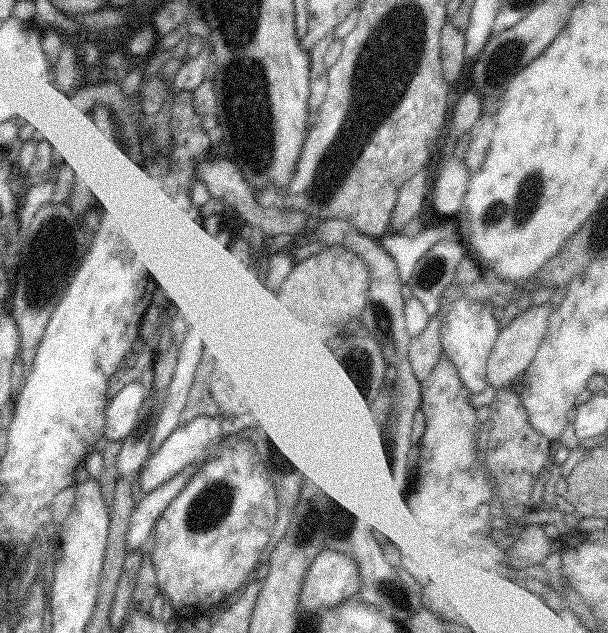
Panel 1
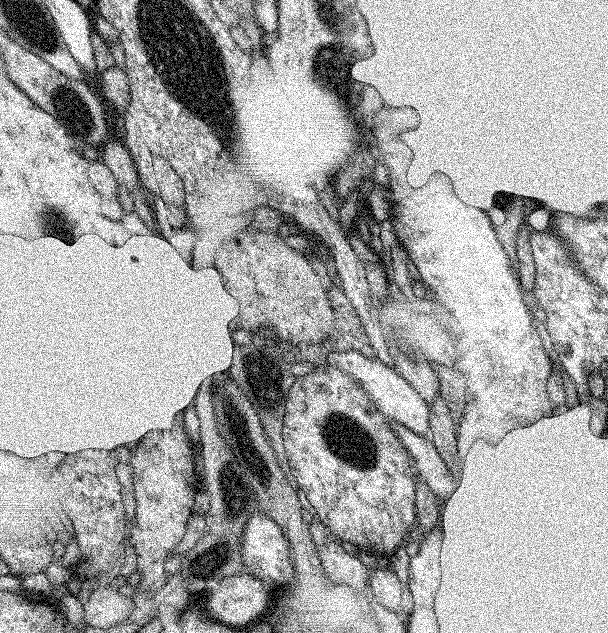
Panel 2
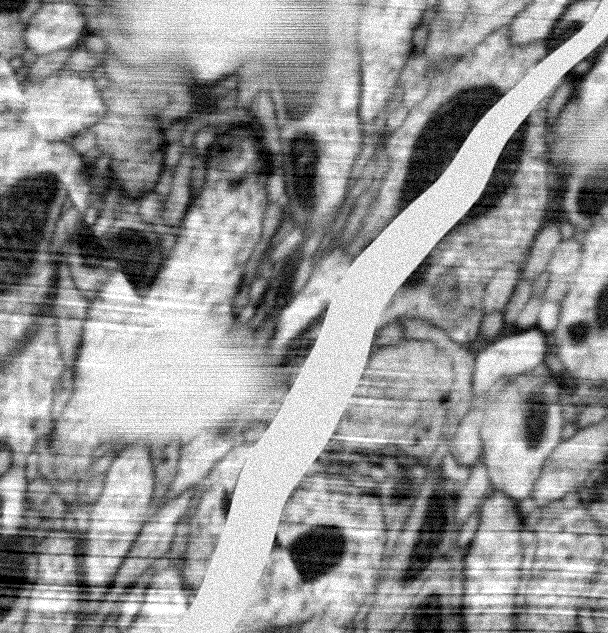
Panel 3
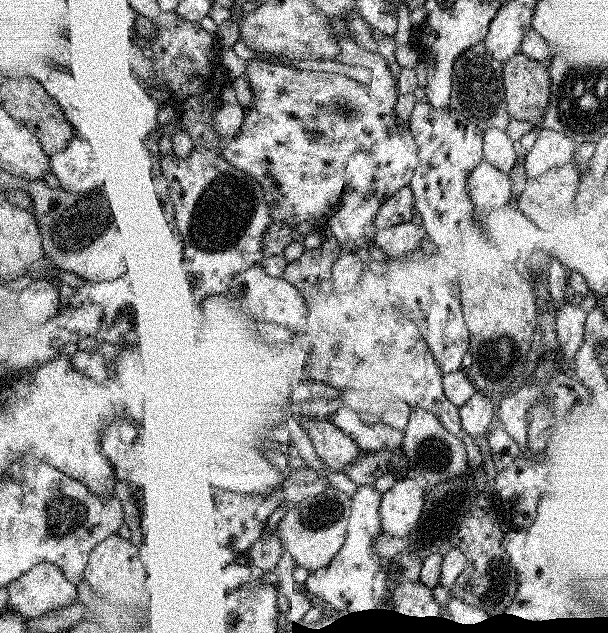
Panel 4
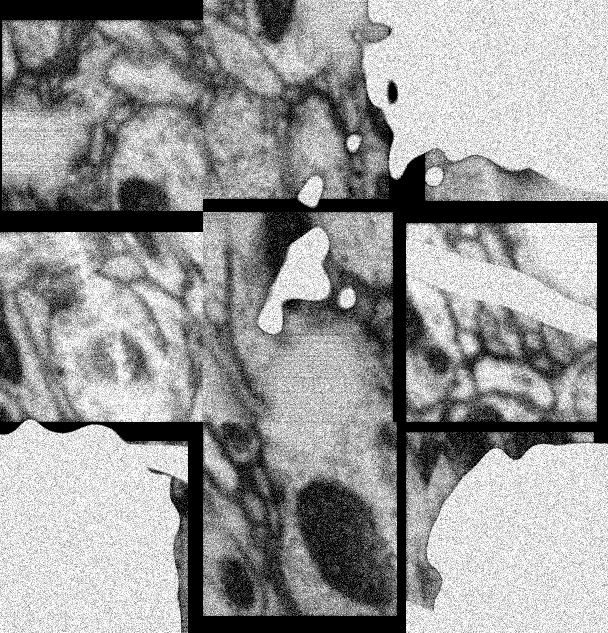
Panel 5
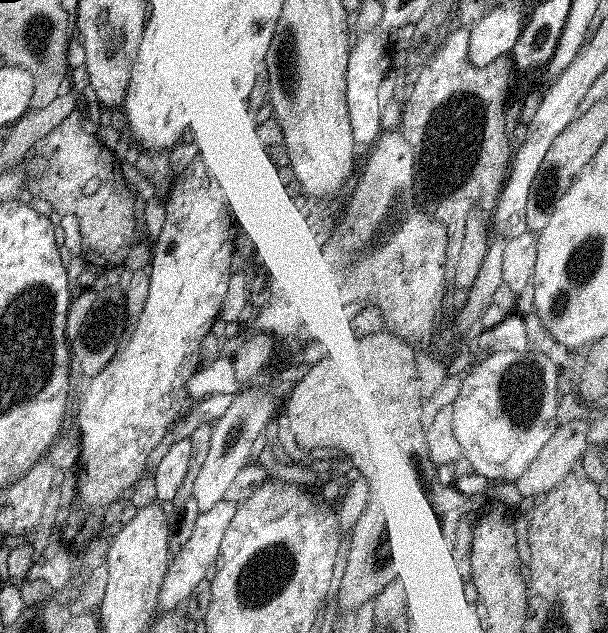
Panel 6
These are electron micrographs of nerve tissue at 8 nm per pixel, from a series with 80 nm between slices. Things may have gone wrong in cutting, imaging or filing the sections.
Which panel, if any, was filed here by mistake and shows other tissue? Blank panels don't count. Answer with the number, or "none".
4

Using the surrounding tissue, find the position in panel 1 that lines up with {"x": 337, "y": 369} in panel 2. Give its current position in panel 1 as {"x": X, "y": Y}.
{"x": 213, "y": 434}

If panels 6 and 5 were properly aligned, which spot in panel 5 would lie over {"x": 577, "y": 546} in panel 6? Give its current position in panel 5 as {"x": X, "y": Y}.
{"x": 235, "y": 148}

